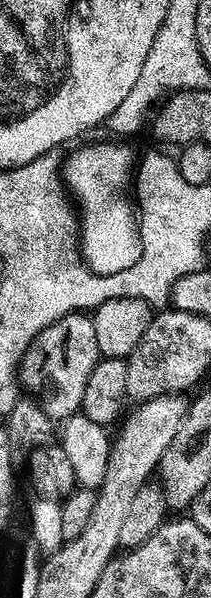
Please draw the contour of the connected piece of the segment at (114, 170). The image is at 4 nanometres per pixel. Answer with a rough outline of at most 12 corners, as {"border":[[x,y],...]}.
{"border":[[121,140],[82,145],[60,177],[82,216],[94,273],[142,254],[136,156]]}

